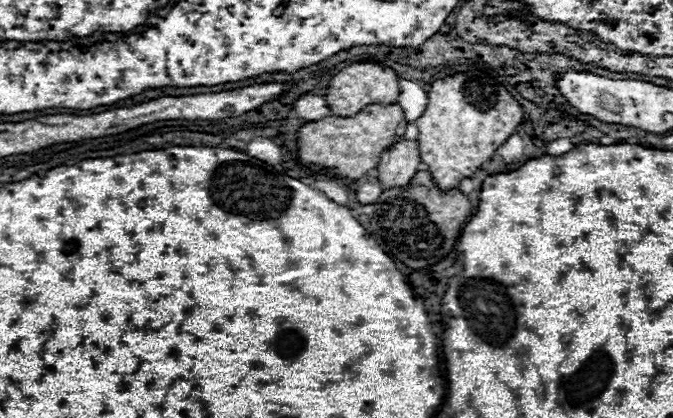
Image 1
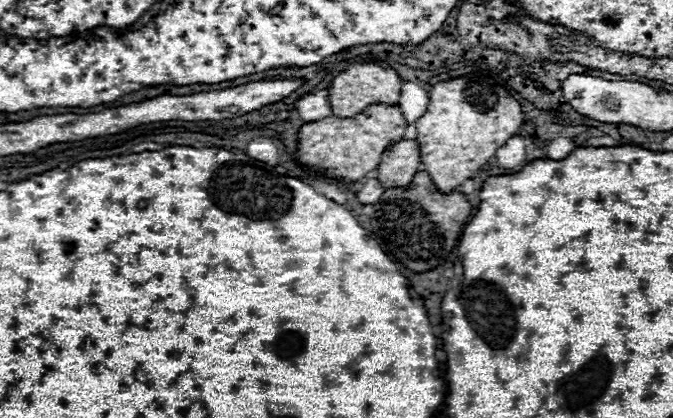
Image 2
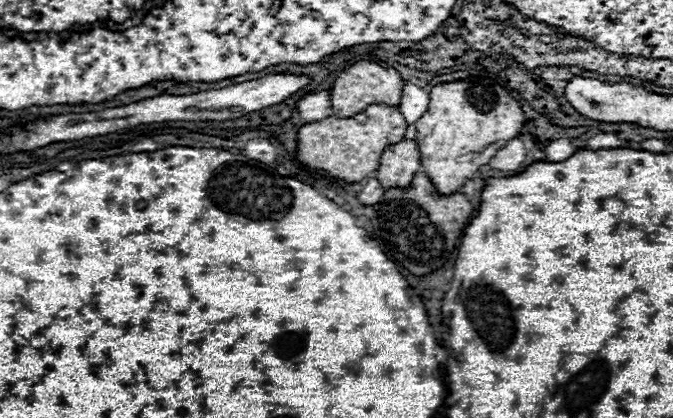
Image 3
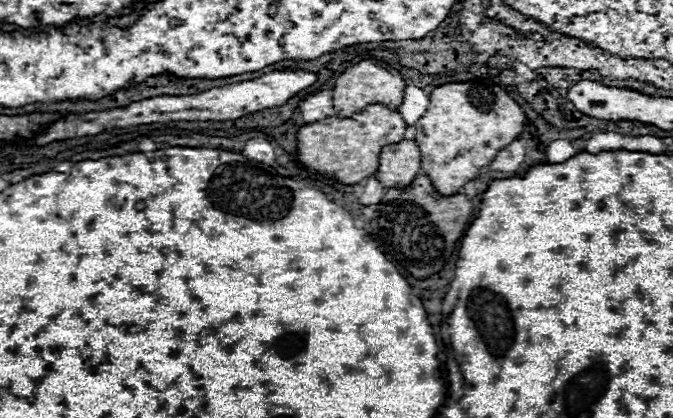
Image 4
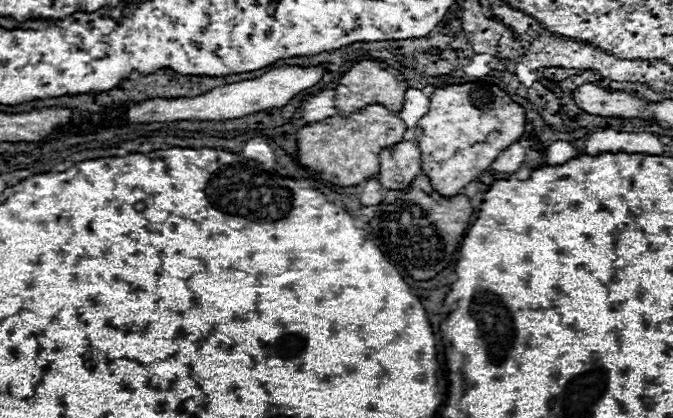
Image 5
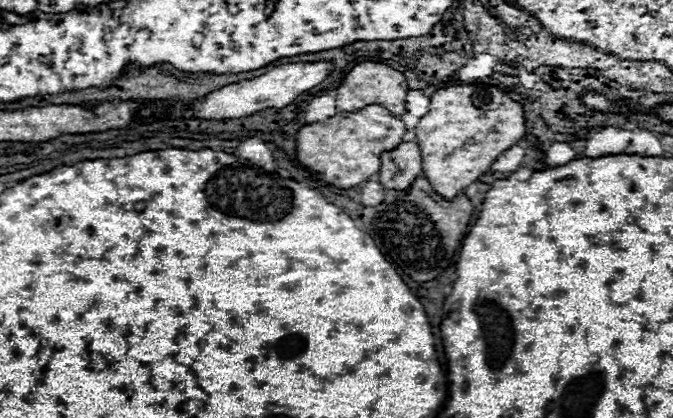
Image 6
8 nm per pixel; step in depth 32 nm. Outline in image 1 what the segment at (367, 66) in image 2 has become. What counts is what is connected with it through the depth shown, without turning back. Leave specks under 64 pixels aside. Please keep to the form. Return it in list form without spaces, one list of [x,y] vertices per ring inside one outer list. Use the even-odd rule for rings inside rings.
[[[350,64],[330,78],[324,98],[334,116],[354,116],[368,104],[394,104],[398,94],[398,76],[392,68],[382,68],[378,64]]]

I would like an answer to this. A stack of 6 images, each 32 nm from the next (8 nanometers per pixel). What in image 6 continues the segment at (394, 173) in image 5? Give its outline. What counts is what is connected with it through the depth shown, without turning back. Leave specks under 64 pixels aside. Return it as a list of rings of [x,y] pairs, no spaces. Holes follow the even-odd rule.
[[[402,142],[394,150],[382,152],[378,180],[386,190],[404,190],[422,174],[422,158],[416,142]]]

